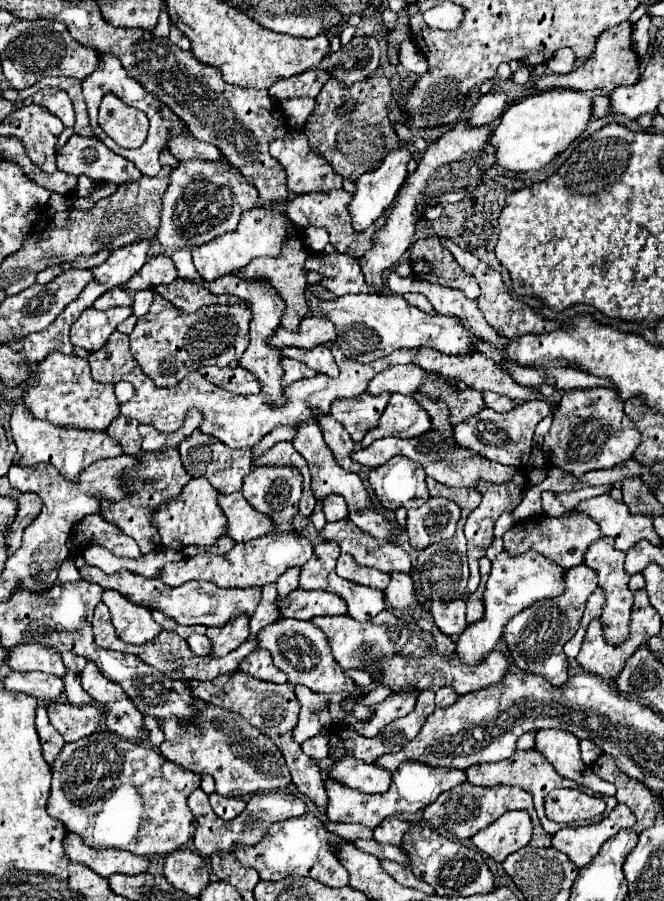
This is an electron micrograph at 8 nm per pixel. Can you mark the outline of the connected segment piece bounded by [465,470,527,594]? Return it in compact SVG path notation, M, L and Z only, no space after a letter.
M517 470L517 472L515 472L511 484L491 484L491 482L487 482L487 480L479 480L477 490L483 494L483 500L481 500L481 504L469 514L469 518L467 518L467 522L465 522L467 556L469 556L469 570L471 570L469 584L467 584L469 594L473 594L473 592L477 590L477 586L479 586L479 580L481 580L481 576L479 576L479 560L485 556L487 548L491 546L491 542L493 542L493 538L495 538L495 536L493 536L493 526L495 526L497 518L499 518L503 512L507 512L507 510L519 506L519 502L523 500L523 492L525 492L523 484L525 484L525 482L527 482L527 474L525 474L523 470Z

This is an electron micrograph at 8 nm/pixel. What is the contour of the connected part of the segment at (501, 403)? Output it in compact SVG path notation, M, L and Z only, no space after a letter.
M485 392L483 398L485 398L487 408L491 408L491 410L495 410L495 412L509 412L511 408L517 406L513 400L507 400L505 396L499 396L499 394L495 394L495 392Z

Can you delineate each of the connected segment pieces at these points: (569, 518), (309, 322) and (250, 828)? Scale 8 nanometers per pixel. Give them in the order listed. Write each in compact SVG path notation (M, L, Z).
M537 514L533 518L521 520L517 522L505 536L505 550L509 554L523 554L529 550L535 550L543 556L547 556L551 562L559 564L561 568L569 570L577 564L583 562L583 556L587 552L587 548L601 536L599 532L599 524L595 524L595 520L589 520L587 514L567 514L567 516L559 516L559 518L549 518L543 514Z
M311 316L311 318L303 318L297 330L285 330L285 328L277 328L271 338L267 340L267 344L271 348L315 348L319 344L327 344L333 342L337 338L335 326L325 320L323 316Z
M197 788L195 792L191 792L189 800L187 800L187 806L189 810L193 812L195 820L197 820L197 830L195 830L195 848L201 856L211 856L215 850L233 850L235 844L257 844L267 828L273 824L273 822L279 822L279 820L287 820L287 818L295 818L295 816L301 816L305 814L305 802L299 798L299 796L291 796L291 794L285 794L285 792L261 792L261 794L253 794L251 800L247 802L245 810L235 818L235 820L221 820L209 806L209 796Z

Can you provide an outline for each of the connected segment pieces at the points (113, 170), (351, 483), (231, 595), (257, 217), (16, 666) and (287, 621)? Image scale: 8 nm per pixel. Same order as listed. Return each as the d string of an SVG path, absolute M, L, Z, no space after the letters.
M73 134L69 142L57 152L57 168L75 174L75 176L89 176L93 180L109 180L115 184L135 182L141 178L135 164L117 156L109 150L101 140L83 138Z
M315 422L311 424L297 424L297 434L293 438L293 446L295 450L307 460L309 464L309 470L311 470L311 490L313 490L313 496L317 500L323 500L327 498L329 494L339 494L345 498L347 502L347 508L349 508L349 520L359 526L363 532L371 534L373 538L377 540L391 540L391 532L393 532L393 526L383 518L381 512L373 510L373 504L371 504L371 498L367 494L367 490L363 488L363 482L357 474L353 472L347 472L343 468L337 466L331 450L327 448L325 440L323 440L323 434L319 432L319 426Z
M69 552L69 558L77 564L79 574L83 580L99 584L101 588L111 588L117 590L119 594L123 594L131 604L137 606L145 606L147 610L159 610L163 614L167 614L169 618L177 620L177 624L183 626L193 626L193 624L203 624L203 626L223 626L227 624L233 616L239 614L253 614L259 600L261 600L261 588L231 588L231 590L223 590L211 582L187 582L183 586L177 588L169 588L167 584L163 584L157 578L145 578L133 572L117 572L117 574L105 574L95 566L85 564L83 554L75 554Z
M255 206L249 208L247 212L243 212L239 228L235 232L227 232L203 246L195 246L191 250L193 256L193 264L199 272L199 276L207 282L217 280L219 276L229 274L235 268L243 268L247 266L253 258L259 256L279 256L281 246L285 242L287 236L287 224L291 224L291 220L279 212L279 208L269 208L269 206Z
M37 642L17 644L13 650L9 650L7 666L11 670L23 670L23 672L37 670L37 672L55 674L55 676L63 676L67 672L61 660L61 654L55 648L43 646Z
M281 618L269 626L265 626L259 634L257 634L257 648L269 650L273 656L275 666L287 674L289 682L295 684L303 684L313 692L347 692L366 693L372 692L379 686L379 682L374 680L366 687L357 686L353 680L349 680L349 676L345 676L343 668L339 668L339 664L333 660L331 656L331 648L327 638L323 636L323 632L319 628L315 628L315 624L311 622L301 622L301 620L293 620L293 618Z

